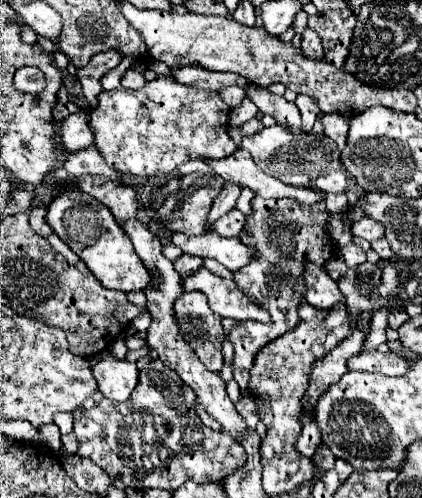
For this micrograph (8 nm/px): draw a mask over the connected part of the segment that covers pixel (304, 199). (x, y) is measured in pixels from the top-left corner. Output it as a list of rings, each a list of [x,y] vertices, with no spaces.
[[[236,150],[232,156],[226,156],[222,160],[206,160],[218,176],[224,180],[236,180],[240,186],[248,186],[254,194],[260,194],[264,198],[284,198],[290,196],[298,200],[300,204],[316,204],[316,200],[322,200],[324,194],[318,194],[310,188],[296,188],[282,184],[280,180],[264,174],[248,156],[244,150]]]

